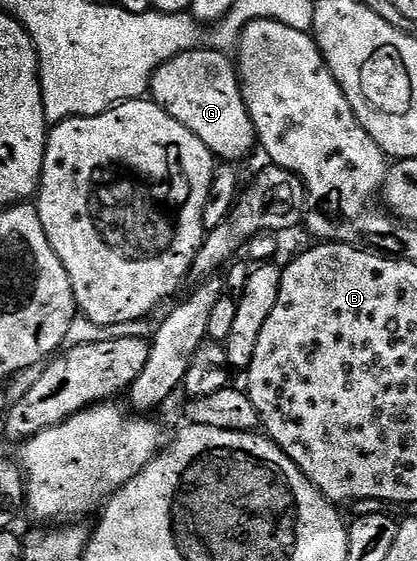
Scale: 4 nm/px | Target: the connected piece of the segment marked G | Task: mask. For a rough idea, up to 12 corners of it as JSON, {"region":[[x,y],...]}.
{"region":[[198,48],[153,73],[151,98],[237,164],[258,145],[228,53]]}

